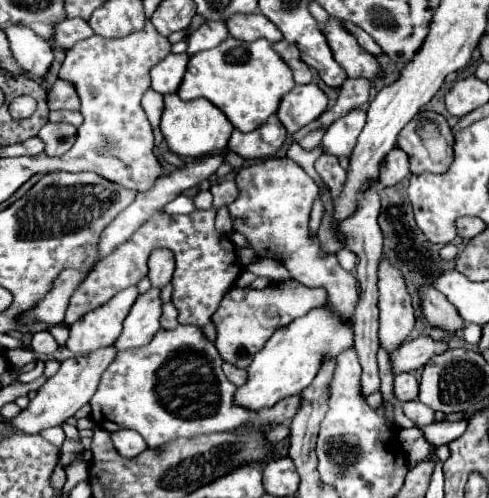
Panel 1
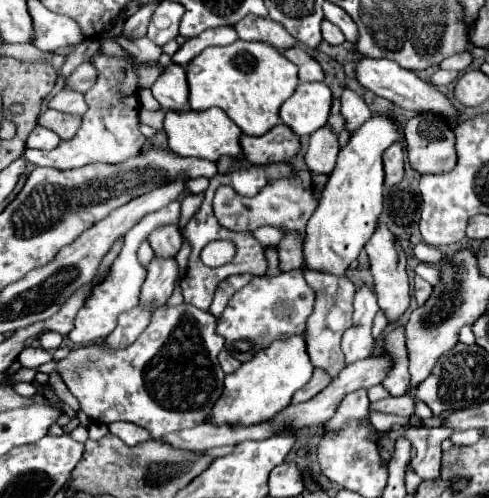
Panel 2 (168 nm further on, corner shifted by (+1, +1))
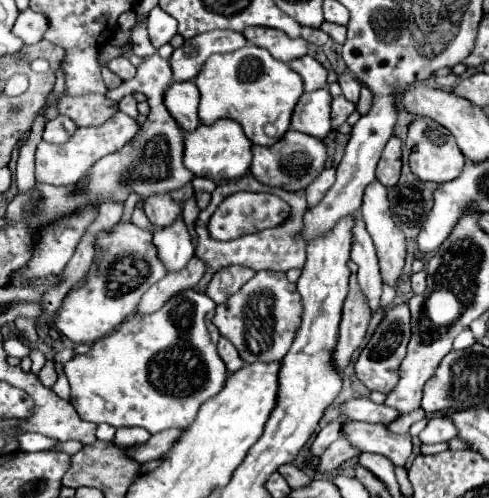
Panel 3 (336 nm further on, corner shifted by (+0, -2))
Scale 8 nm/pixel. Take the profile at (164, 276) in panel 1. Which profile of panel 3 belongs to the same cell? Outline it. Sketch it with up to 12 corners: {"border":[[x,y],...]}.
{"border":[[169,194],[145,200],[145,214],[155,230],[181,216]]}

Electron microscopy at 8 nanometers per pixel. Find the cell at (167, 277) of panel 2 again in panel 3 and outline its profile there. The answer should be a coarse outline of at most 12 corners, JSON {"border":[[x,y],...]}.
{"border":[[179,218],[155,232],[157,258],[179,272],[193,258],[191,238]]}

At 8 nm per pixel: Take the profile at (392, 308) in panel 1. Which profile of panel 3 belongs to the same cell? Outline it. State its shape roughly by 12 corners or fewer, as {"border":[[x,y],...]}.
{"border":[[373,180],[361,220],[373,238],[381,278],[397,290],[405,236],[389,214],[387,190]]}

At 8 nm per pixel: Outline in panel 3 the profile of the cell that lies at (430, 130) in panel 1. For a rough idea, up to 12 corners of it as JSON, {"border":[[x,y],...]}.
{"border":[[415,118],[405,146],[419,180],[449,182],[465,156],[435,120]]}

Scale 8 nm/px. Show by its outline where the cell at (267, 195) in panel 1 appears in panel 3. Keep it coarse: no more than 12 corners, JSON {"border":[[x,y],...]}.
{"border":[[237,192],[209,220],[209,234],[235,240],[283,222],[275,194]]}

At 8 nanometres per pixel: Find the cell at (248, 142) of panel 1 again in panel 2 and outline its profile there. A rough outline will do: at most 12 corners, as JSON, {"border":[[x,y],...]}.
{"border":[[284,123],[260,137],[240,137],[252,165],[288,163],[300,137]]}

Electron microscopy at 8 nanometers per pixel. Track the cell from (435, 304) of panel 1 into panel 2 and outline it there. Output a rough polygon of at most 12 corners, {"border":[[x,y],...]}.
{"border":[[414,277],[414,299],[424,305],[432,285],[422,277]]}

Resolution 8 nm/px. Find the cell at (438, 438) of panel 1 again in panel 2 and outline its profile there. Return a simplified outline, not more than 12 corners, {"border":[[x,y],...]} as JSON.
{"border":[[412,427],[402,435],[416,449],[410,467],[422,479],[440,477],[440,443],[454,431]]}

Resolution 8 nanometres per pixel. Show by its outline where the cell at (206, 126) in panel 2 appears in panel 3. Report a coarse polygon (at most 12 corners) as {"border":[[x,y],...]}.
{"border":[[233,120],[183,132],[183,164],[213,182],[247,174],[251,142]]}

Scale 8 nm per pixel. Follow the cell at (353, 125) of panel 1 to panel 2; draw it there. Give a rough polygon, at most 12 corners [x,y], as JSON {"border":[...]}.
{"border":[[352,89],[342,93],[346,129],[356,131],[372,113]]}

